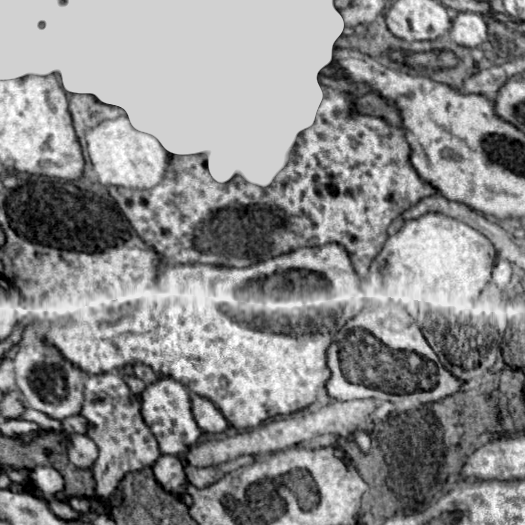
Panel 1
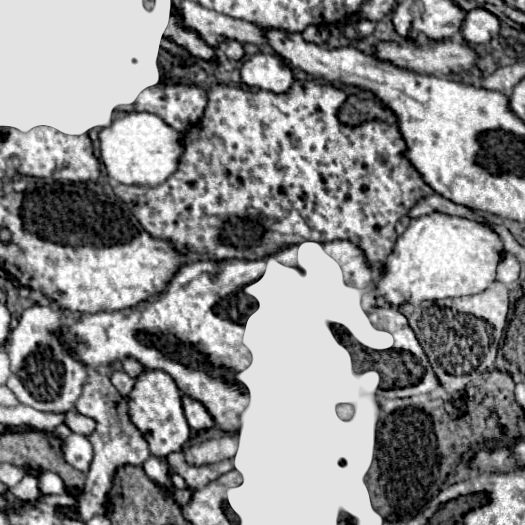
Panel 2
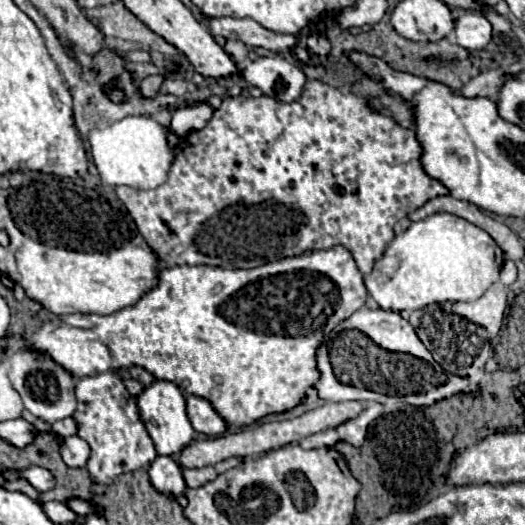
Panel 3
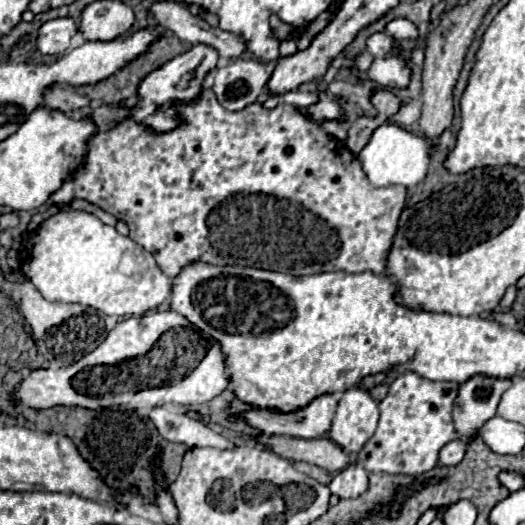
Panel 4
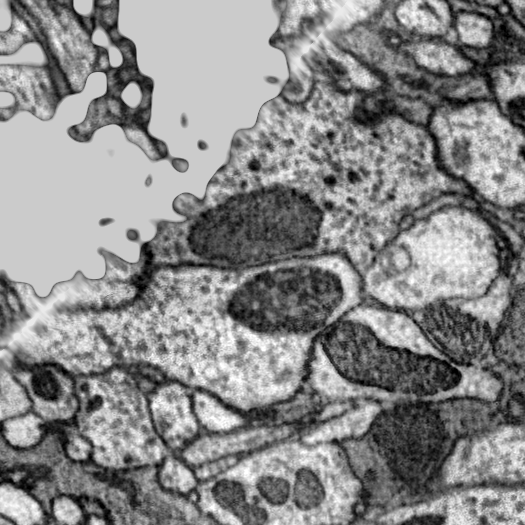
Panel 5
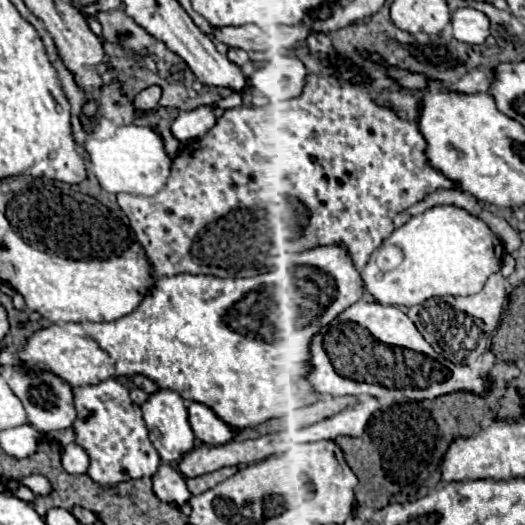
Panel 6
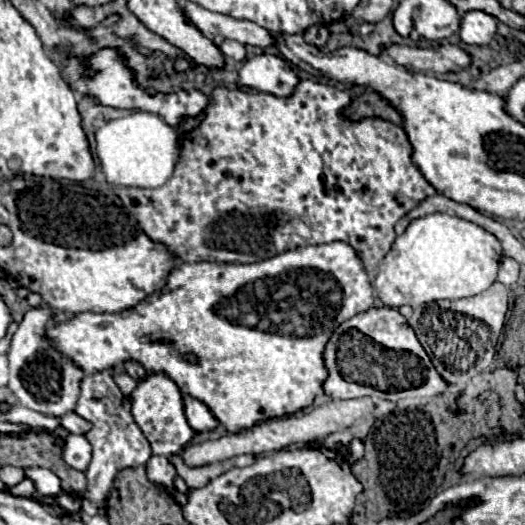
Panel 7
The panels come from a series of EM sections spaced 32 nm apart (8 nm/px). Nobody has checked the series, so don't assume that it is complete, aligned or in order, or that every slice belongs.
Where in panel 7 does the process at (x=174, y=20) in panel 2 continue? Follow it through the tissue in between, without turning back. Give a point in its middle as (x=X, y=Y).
(x=149, y=0)

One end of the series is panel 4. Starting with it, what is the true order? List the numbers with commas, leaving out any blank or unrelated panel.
4, 5, 6, 3, 1, 7, 2

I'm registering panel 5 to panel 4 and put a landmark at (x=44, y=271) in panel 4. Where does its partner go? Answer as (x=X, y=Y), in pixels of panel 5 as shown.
(x=484, y=266)

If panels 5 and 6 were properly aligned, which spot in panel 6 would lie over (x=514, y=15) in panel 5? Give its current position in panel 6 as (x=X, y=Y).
(x=509, y=13)

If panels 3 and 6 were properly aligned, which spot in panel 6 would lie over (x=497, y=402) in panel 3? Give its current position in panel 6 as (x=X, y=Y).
(x=496, y=395)

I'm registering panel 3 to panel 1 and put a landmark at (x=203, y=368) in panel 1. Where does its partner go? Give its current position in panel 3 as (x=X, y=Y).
(x=197, y=368)

